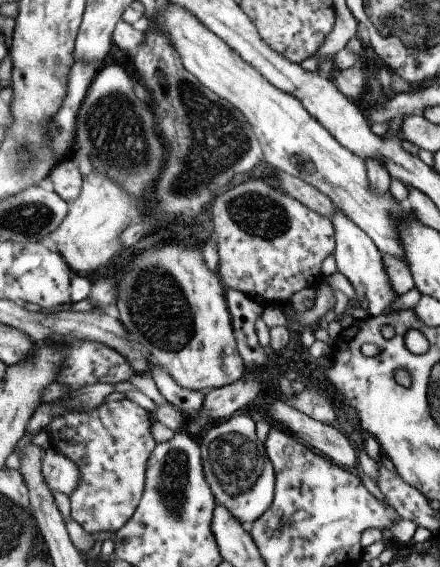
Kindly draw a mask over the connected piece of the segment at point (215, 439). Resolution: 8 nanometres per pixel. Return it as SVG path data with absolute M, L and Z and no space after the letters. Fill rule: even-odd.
M242 411L227 421L215 424L201 440L204 472L215 501L226 505L226 509L245 525L253 525L271 509L277 485L275 467L268 456L265 441L260 441L256 435L254 419Z

